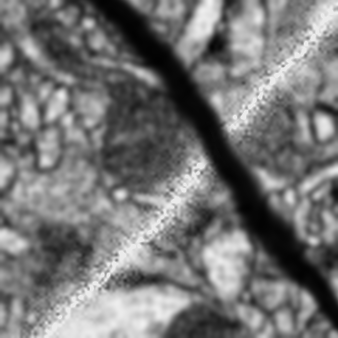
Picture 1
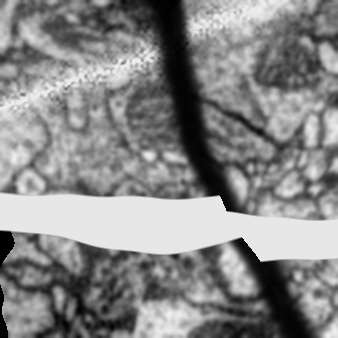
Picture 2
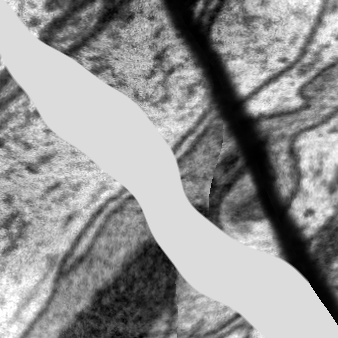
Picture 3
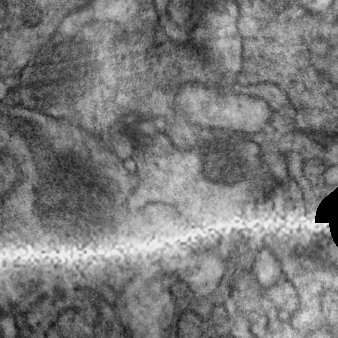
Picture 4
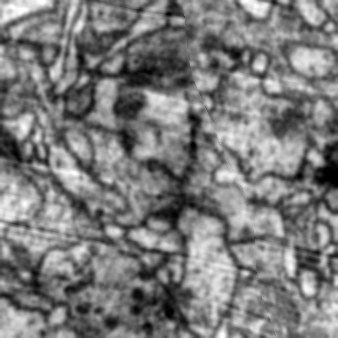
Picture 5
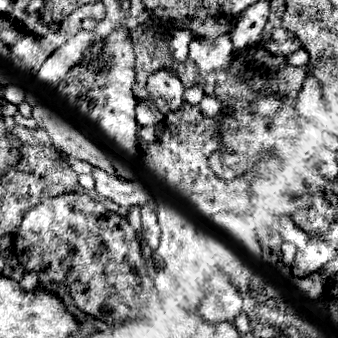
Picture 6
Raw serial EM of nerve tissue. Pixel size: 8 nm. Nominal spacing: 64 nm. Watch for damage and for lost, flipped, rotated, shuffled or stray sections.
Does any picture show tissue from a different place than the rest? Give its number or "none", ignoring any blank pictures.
3

